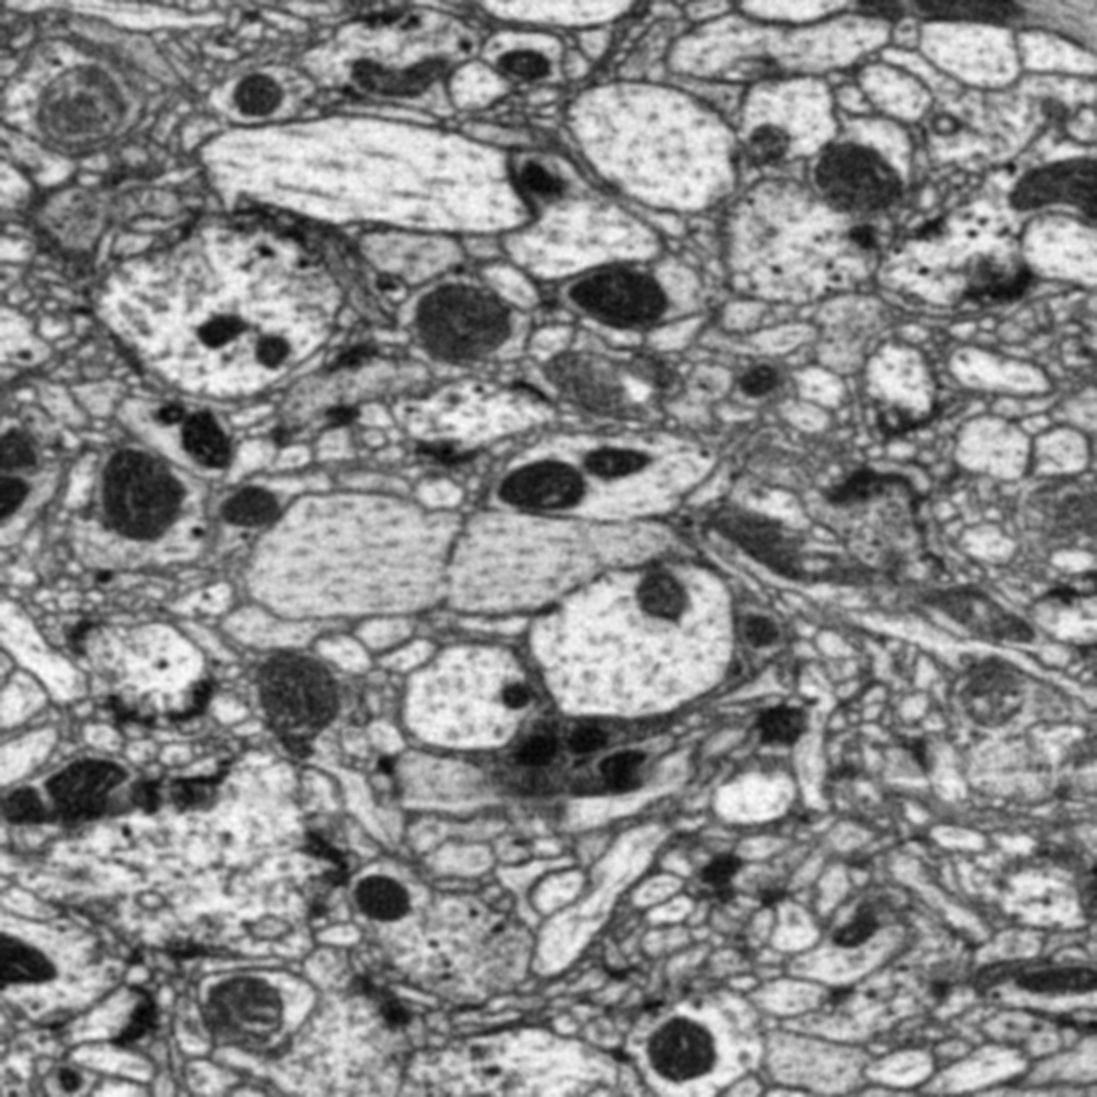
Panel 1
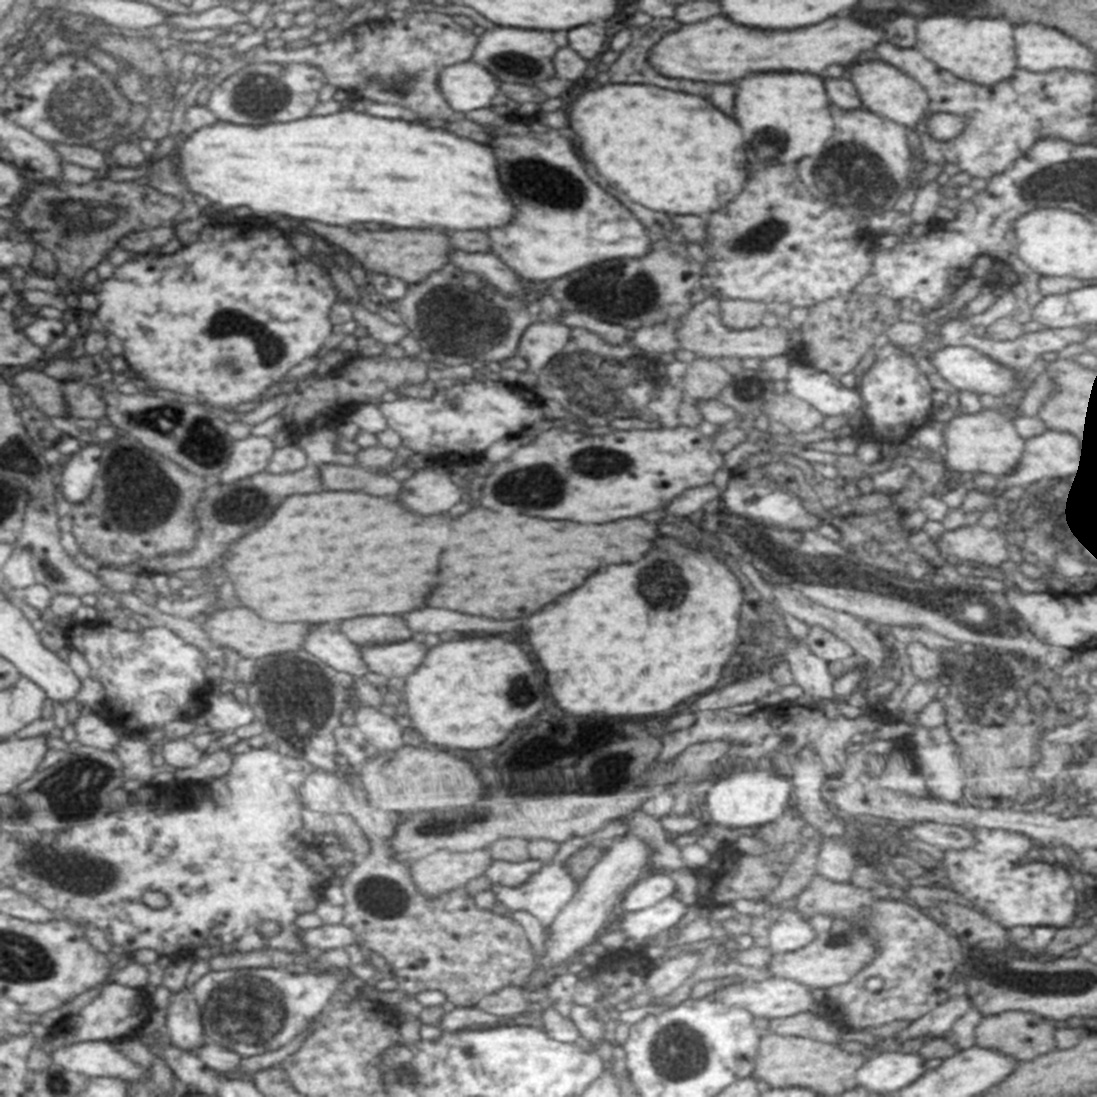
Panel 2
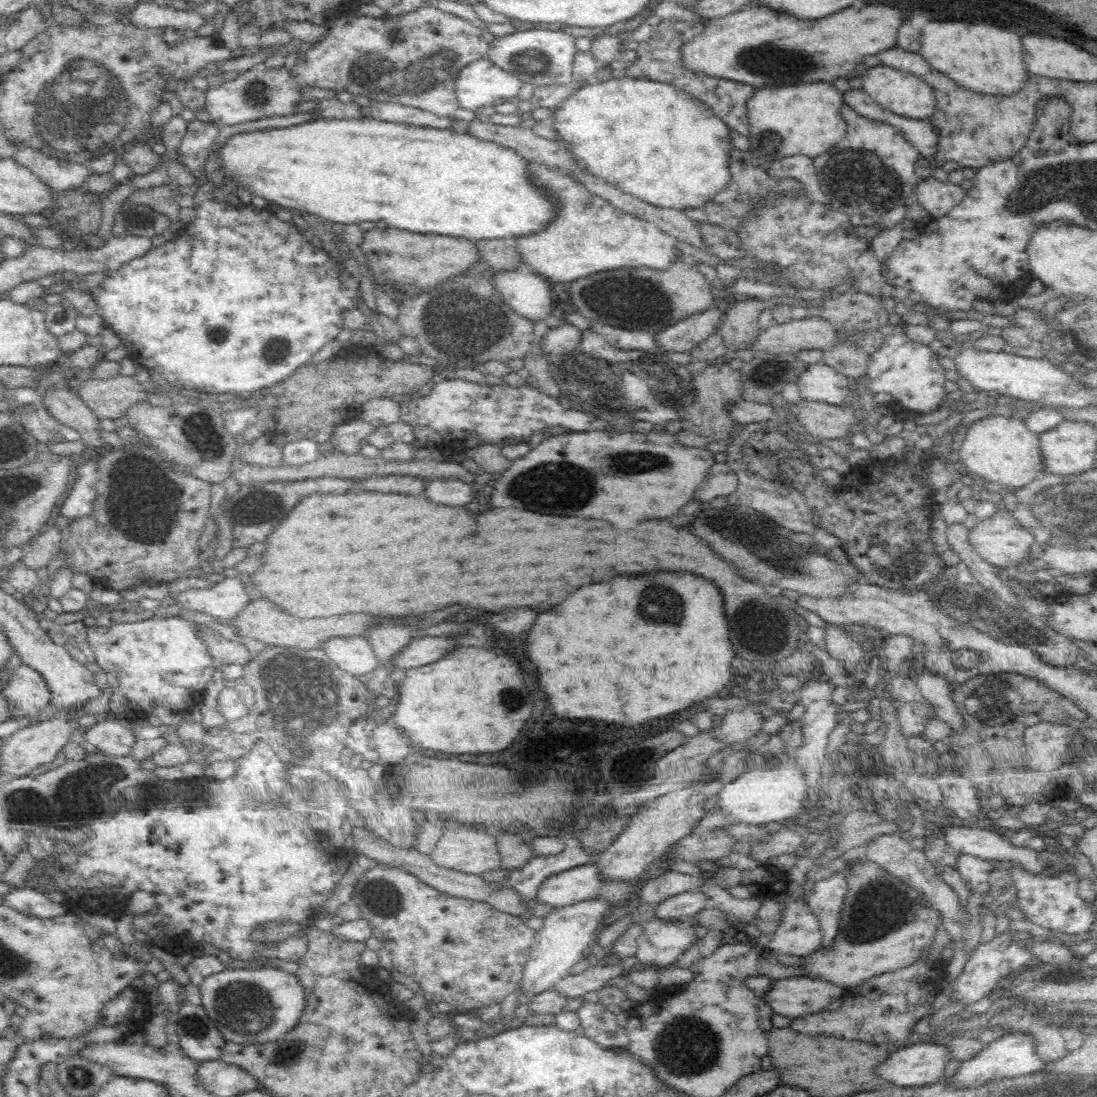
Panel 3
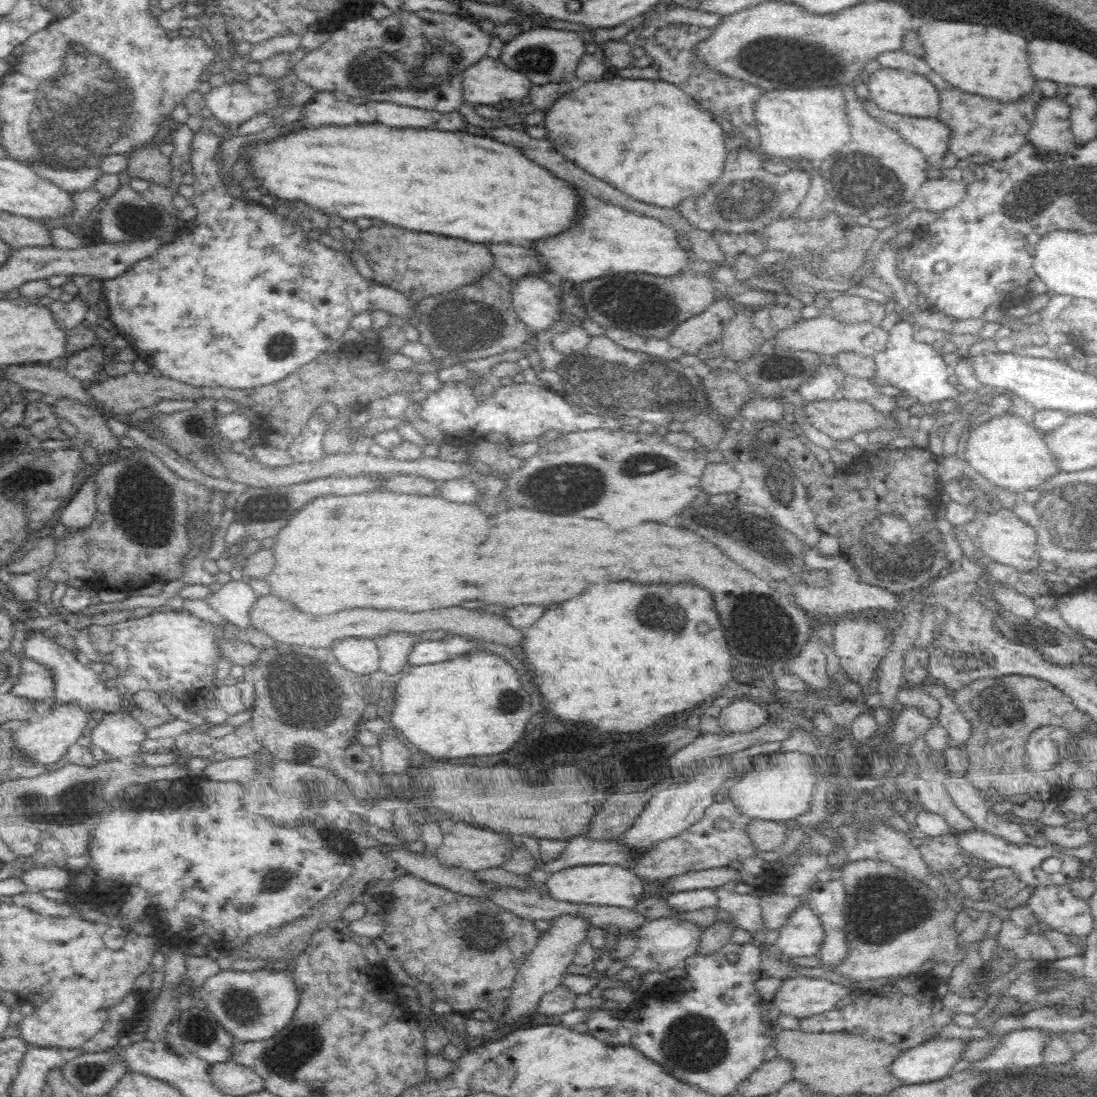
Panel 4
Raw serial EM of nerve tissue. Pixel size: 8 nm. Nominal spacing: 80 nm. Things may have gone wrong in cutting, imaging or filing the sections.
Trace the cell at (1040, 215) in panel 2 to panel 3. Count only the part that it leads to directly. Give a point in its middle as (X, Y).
(1070, 259)

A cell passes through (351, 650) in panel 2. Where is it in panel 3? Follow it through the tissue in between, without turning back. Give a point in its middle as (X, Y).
(354, 654)

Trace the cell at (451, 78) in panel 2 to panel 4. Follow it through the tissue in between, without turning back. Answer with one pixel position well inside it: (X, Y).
(488, 81)

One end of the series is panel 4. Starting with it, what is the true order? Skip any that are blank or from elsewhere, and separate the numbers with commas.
4, 3, 1, 2

